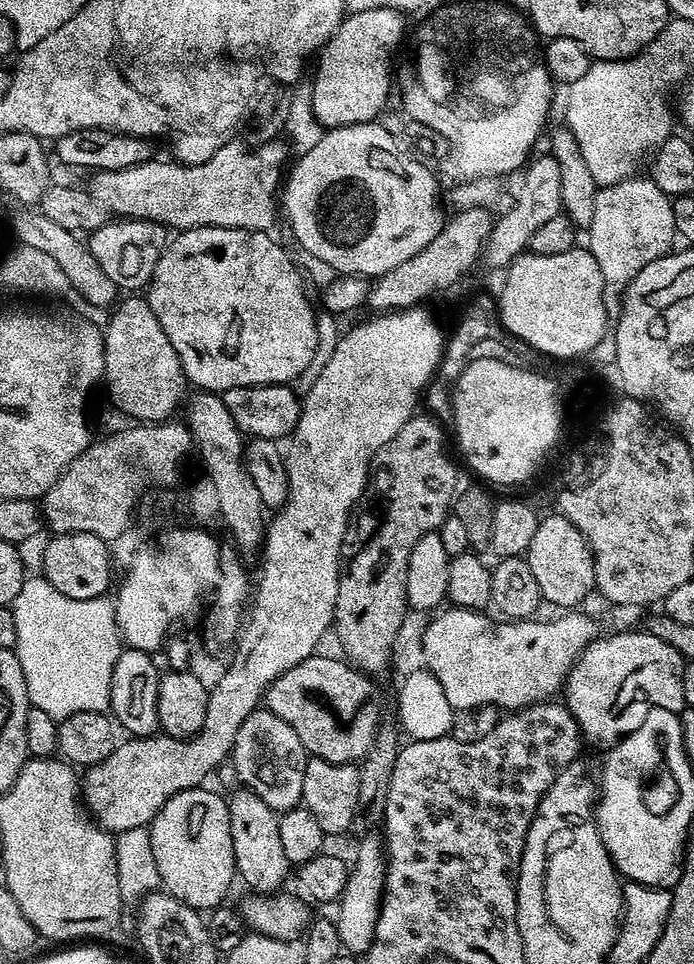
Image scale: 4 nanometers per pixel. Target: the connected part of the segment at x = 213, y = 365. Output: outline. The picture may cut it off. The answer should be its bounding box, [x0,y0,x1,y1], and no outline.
[146,228,320,394]

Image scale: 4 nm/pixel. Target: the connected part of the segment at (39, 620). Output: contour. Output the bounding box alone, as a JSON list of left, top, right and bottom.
[10,574,122,722]

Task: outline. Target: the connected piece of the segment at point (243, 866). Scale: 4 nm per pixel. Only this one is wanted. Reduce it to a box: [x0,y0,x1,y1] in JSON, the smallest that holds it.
[227,786,290,894]

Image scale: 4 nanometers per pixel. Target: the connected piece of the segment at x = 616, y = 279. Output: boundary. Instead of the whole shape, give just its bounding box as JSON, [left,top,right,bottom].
[586,176,677,319]

